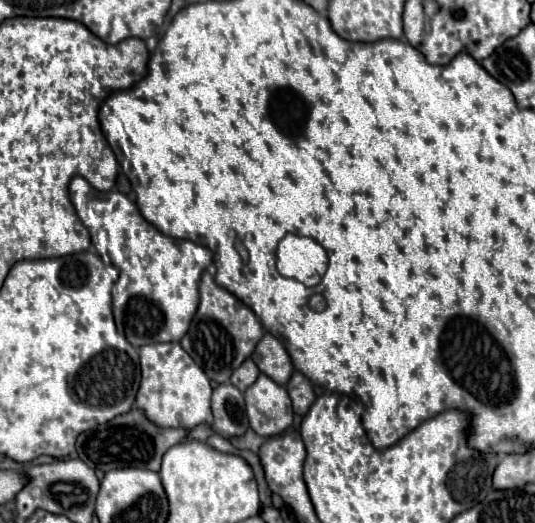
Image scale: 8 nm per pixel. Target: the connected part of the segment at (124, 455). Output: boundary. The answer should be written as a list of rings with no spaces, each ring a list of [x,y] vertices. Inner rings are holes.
[[[130,409],[124,415],[114,417],[104,427],[98,427],[94,431],[86,431],[78,435],[76,441],[76,453],[78,459],[82,459],[88,467],[100,469],[100,471],[112,471],[122,467],[140,467],[148,471],[160,471],[162,455],[176,445],[188,431],[186,429],[160,429],[154,423],[150,423],[142,411]]]

